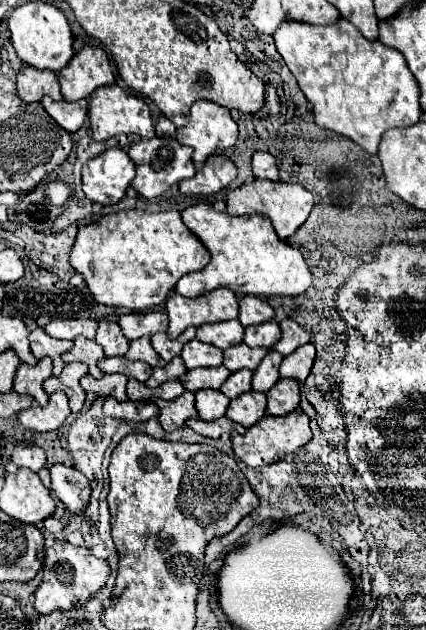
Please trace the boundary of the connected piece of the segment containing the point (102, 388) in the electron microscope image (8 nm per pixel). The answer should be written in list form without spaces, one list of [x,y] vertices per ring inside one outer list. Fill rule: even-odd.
[[[108,374],[108,376],[104,376],[104,378],[100,378],[100,380],[94,380],[92,376],[84,376],[82,380],[82,388],[86,390],[86,392],[94,392],[94,394],[98,394],[98,396],[112,396],[112,398],[116,398],[116,400],[128,400],[128,396],[126,396],[126,382],[128,382],[128,378],[126,376],[120,376],[120,374]]]

